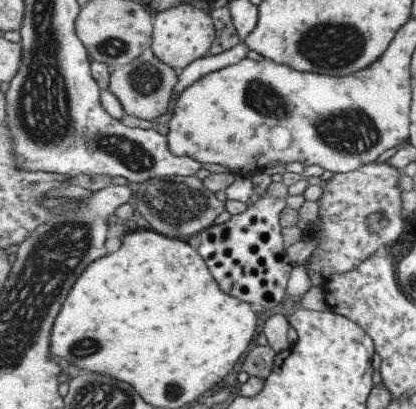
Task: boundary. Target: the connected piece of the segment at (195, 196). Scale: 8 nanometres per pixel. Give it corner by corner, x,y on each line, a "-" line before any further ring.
196,176
194,178
154,178
140,186
136,200
138,200
140,214
146,218
152,230
184,242
190,236
198,236
204,230
212,228
216,218
224,210
228,210
226,202
220,202
216,194
212,194

